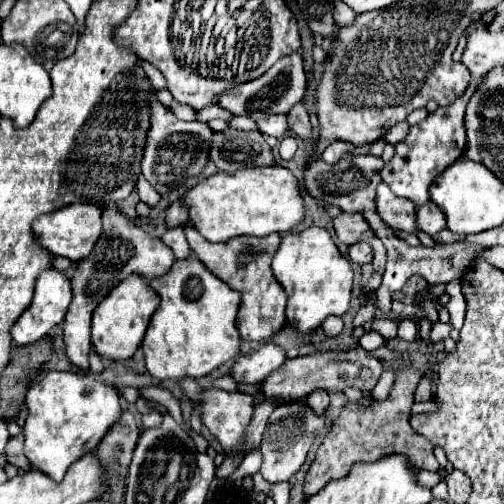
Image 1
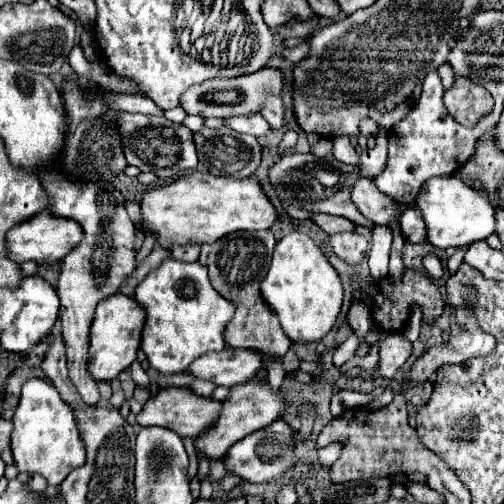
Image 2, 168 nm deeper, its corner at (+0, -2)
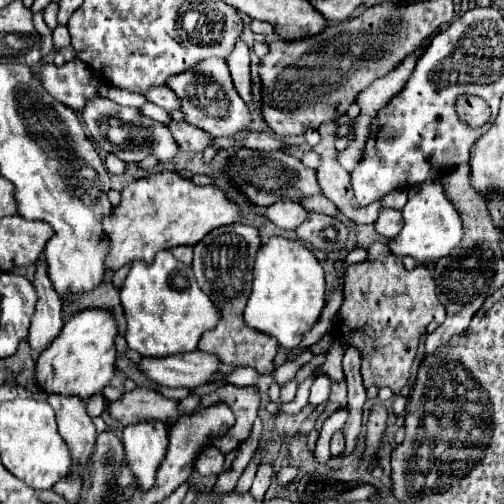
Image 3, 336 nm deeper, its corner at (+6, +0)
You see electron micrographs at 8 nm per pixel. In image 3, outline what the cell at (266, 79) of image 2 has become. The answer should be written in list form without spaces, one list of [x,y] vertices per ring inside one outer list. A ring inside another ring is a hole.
[[[165,85],[165,87],[153,87],[153,91],[149,91],[149,95],[145,95],[151,103],[163,107],[165,111],[181,111],[181,99],[177,99],[177,95]]]

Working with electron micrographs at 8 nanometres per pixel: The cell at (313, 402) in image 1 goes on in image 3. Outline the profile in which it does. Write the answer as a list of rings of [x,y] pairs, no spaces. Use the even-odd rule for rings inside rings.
[[[261,463],[261,465],[257,467],[257,473],[255,473],[255,479],[253,479],[253,487],[251,487],[251,495],[253,495],[255,499],[259,499],[259,501],[263,499],[265,491],[267,491],[269,485],[271,485],[273,475],[275,475],[273,463]]]

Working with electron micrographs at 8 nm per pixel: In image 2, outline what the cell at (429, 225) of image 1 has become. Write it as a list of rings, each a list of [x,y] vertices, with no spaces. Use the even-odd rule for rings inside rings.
[[[407,207],[401,215],[399,215],[399,225],[401,225],[401,233],[405,237],[407,243],[423,243],[425,241],[425,223],[421,219],[419,209]]]

